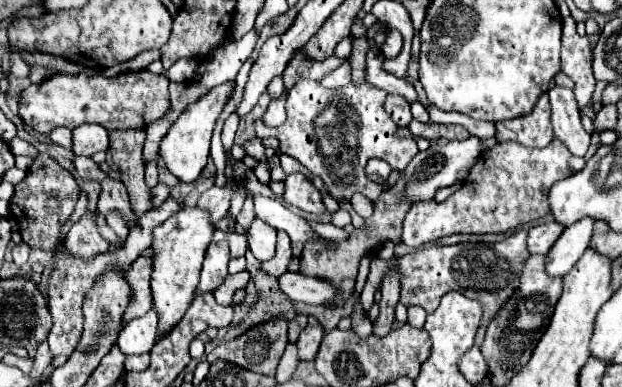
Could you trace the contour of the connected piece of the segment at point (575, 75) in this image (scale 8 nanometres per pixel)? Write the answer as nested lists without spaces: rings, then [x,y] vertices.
[[[573,17],[563,19],[563,37],[561,37],[561,71],[569,76],[575,86],[573,89],[579,107],[591,101],[591,93],[595,89],[595,77],[593,77],[593,45],[591,37],[599,35],[601,29],[593,19],[585,22],[586,34],[579,37],[575,31]]]

